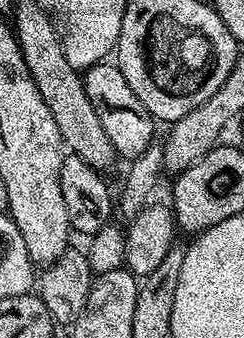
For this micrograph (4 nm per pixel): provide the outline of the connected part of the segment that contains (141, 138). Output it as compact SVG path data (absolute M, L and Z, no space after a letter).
M115 63L92 65L83 70L82 76L86 95L89 96L93 110L97 112L99 122L113 144L117 158L133 159L142 155L154 144L155 137L152 136L155 135L158 125L152 114L146 111L142 99L138 99L138 95L130 91L130 83L126 83L126 75L122 75L120 66Z

